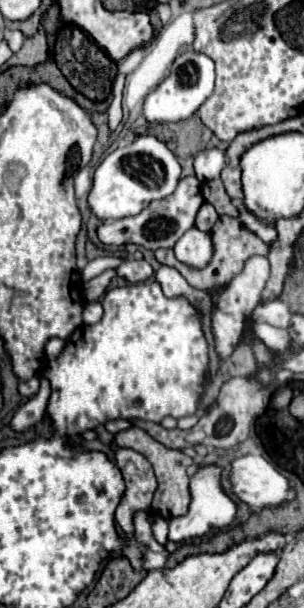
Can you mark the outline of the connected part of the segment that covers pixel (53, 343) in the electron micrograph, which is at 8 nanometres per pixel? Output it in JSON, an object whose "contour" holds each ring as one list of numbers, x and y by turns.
{"contour":[[50,338,48,340,48,344,46,344,46,348,44,348,44,352,46,352,46,358,50,360,50,358,58,358,60,356,60,352,64,350,64,340,60,340,60,338]]}

